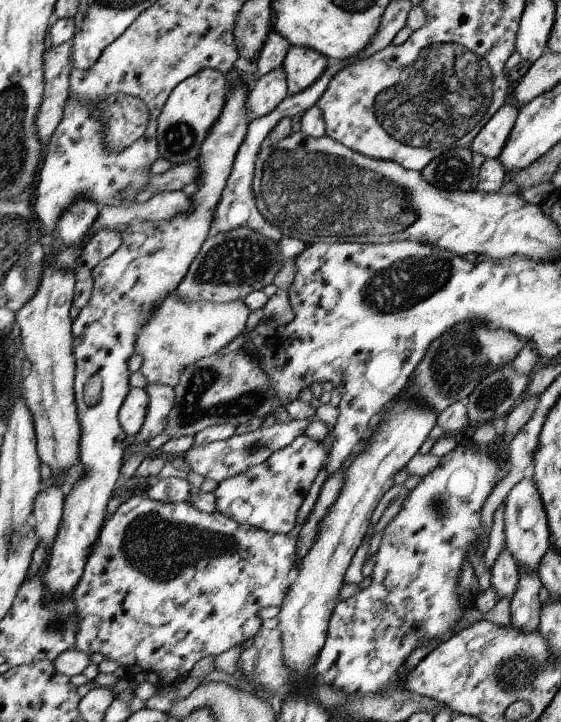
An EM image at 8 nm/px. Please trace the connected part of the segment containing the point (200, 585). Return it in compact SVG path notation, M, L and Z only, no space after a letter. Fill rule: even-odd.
M132 496L124 504L120 504L118 510L110 518L106 518L101 537L94 545L93 553L89 556L89 562L85 566L85 575L71 595L74 598L76 614L78 618L83 619L78 624L74 649L90 655L100 653L107 660L116 662L120 667L123 666L127 679L140 683L150 682L158 690L177 684L188 676L194 664L202 658L219 656L232 646L240 645L248 638L258 635L262 628L262 619L258 616L258 611L266 607L281 606L288 596L289 587L292 585L291 574L299 562L298 540L300 540L299 537L291 538L288 534L273 534L250 524L238 523L236 519L229 518L228 515L217 511L212 513L200 511L187 501L166 503L147 497Z

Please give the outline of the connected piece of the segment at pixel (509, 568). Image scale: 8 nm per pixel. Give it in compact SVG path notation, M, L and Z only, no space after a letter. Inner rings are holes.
M504 548L491 569L491 586L496 590L500 599L508 598L511 600L512 596L516 594L518 580L520 580L518 568L514 556L508 552L508 548Z

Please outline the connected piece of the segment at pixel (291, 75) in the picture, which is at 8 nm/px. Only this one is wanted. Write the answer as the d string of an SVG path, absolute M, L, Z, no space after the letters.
M292 45L282 64L288 76L289 96L304 93L324 74L329 64L330 61L324 54Z

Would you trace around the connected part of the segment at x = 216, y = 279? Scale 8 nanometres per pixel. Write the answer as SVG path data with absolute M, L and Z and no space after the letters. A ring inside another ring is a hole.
M234 228L206 238L201 253L190 266L189 273L177 287L186 302L230 303L244 300L254 291L272 284L285 265L281 244L248 228Z

